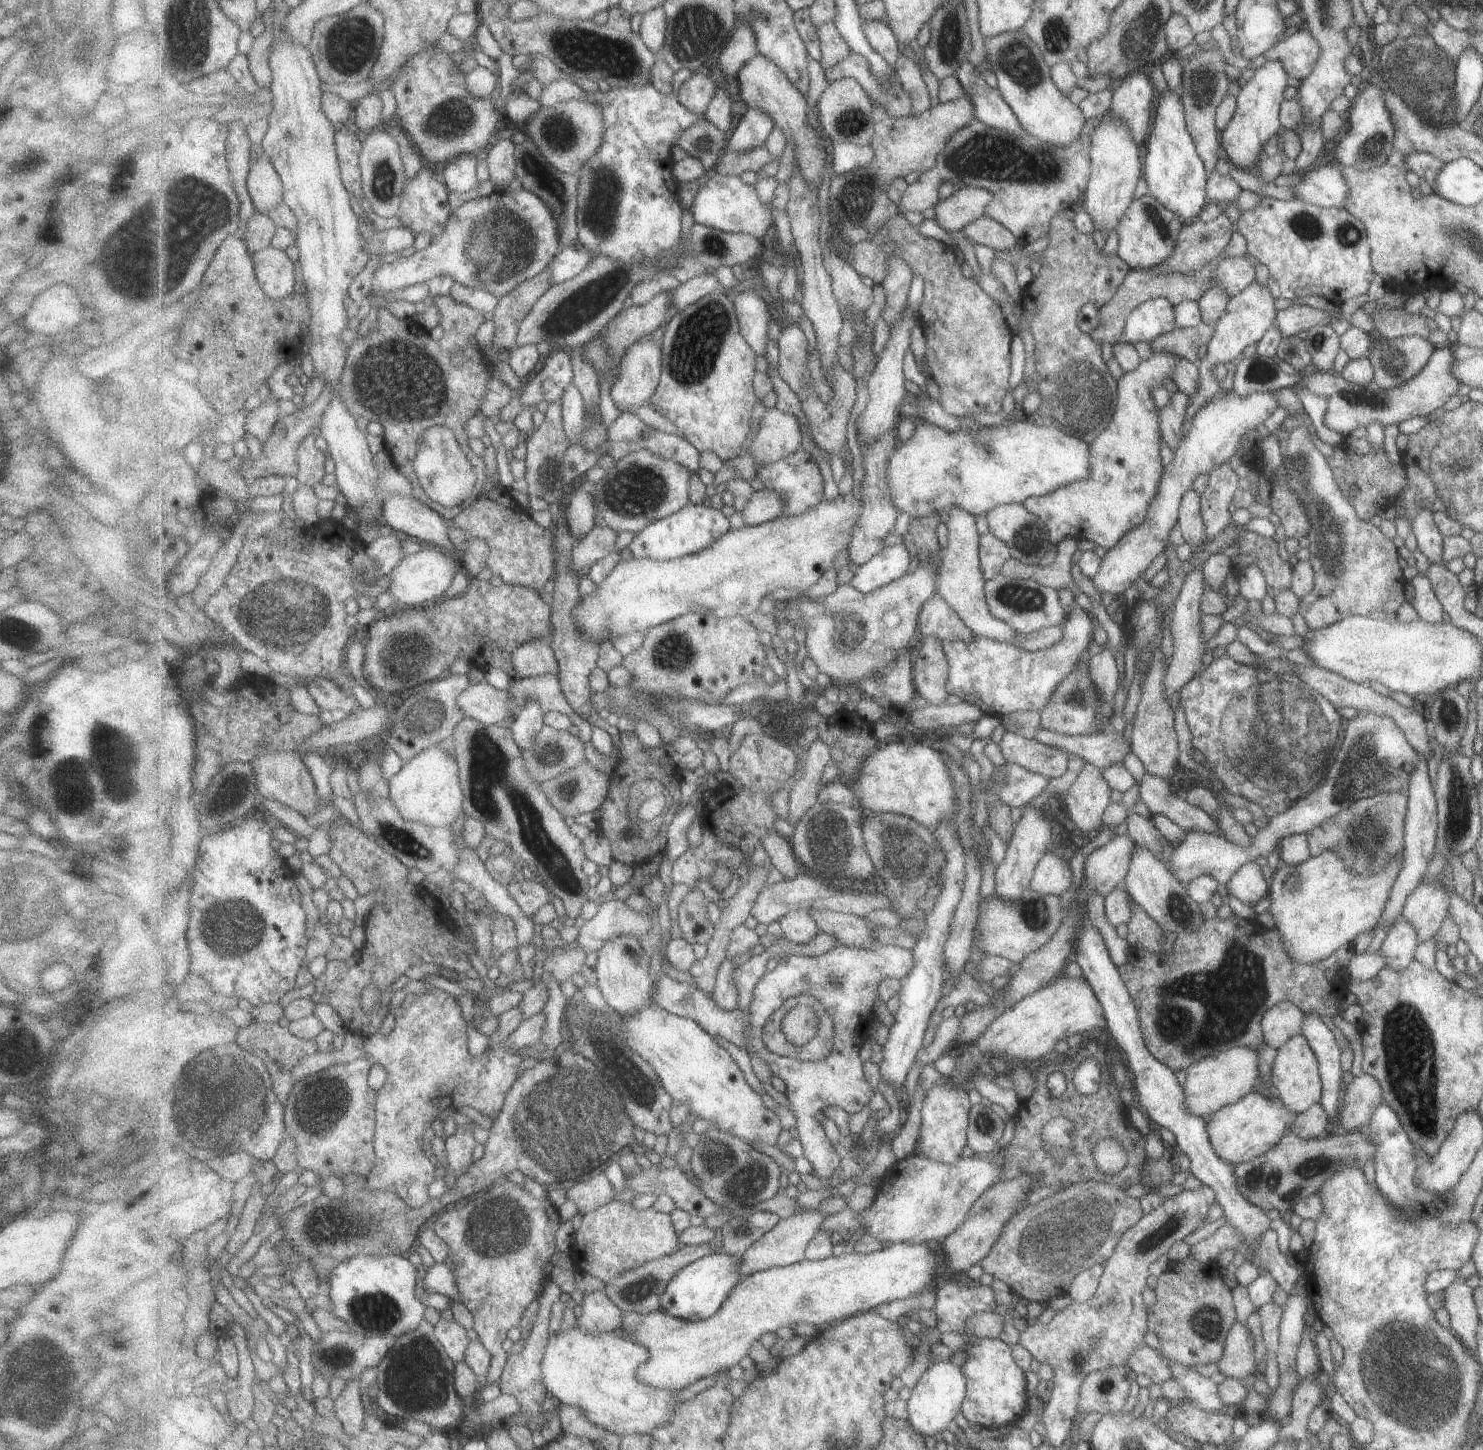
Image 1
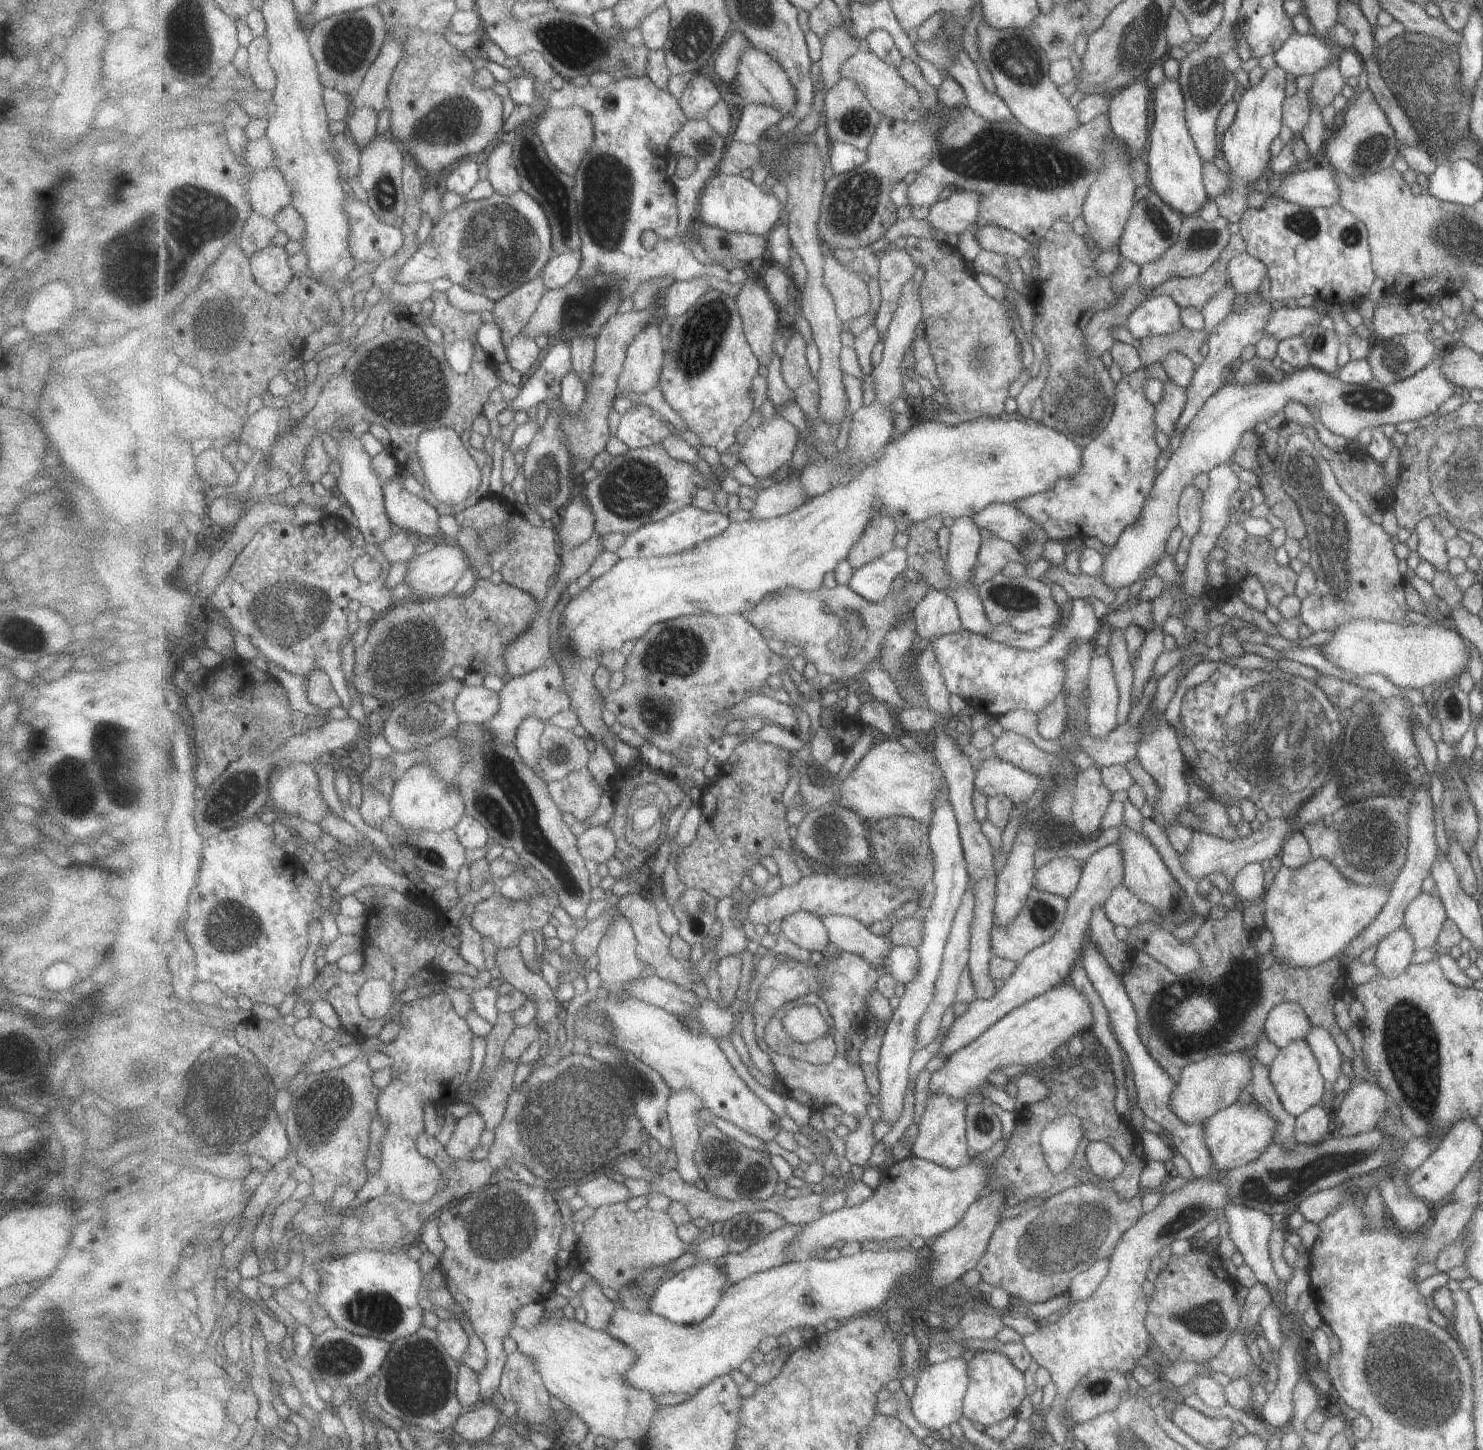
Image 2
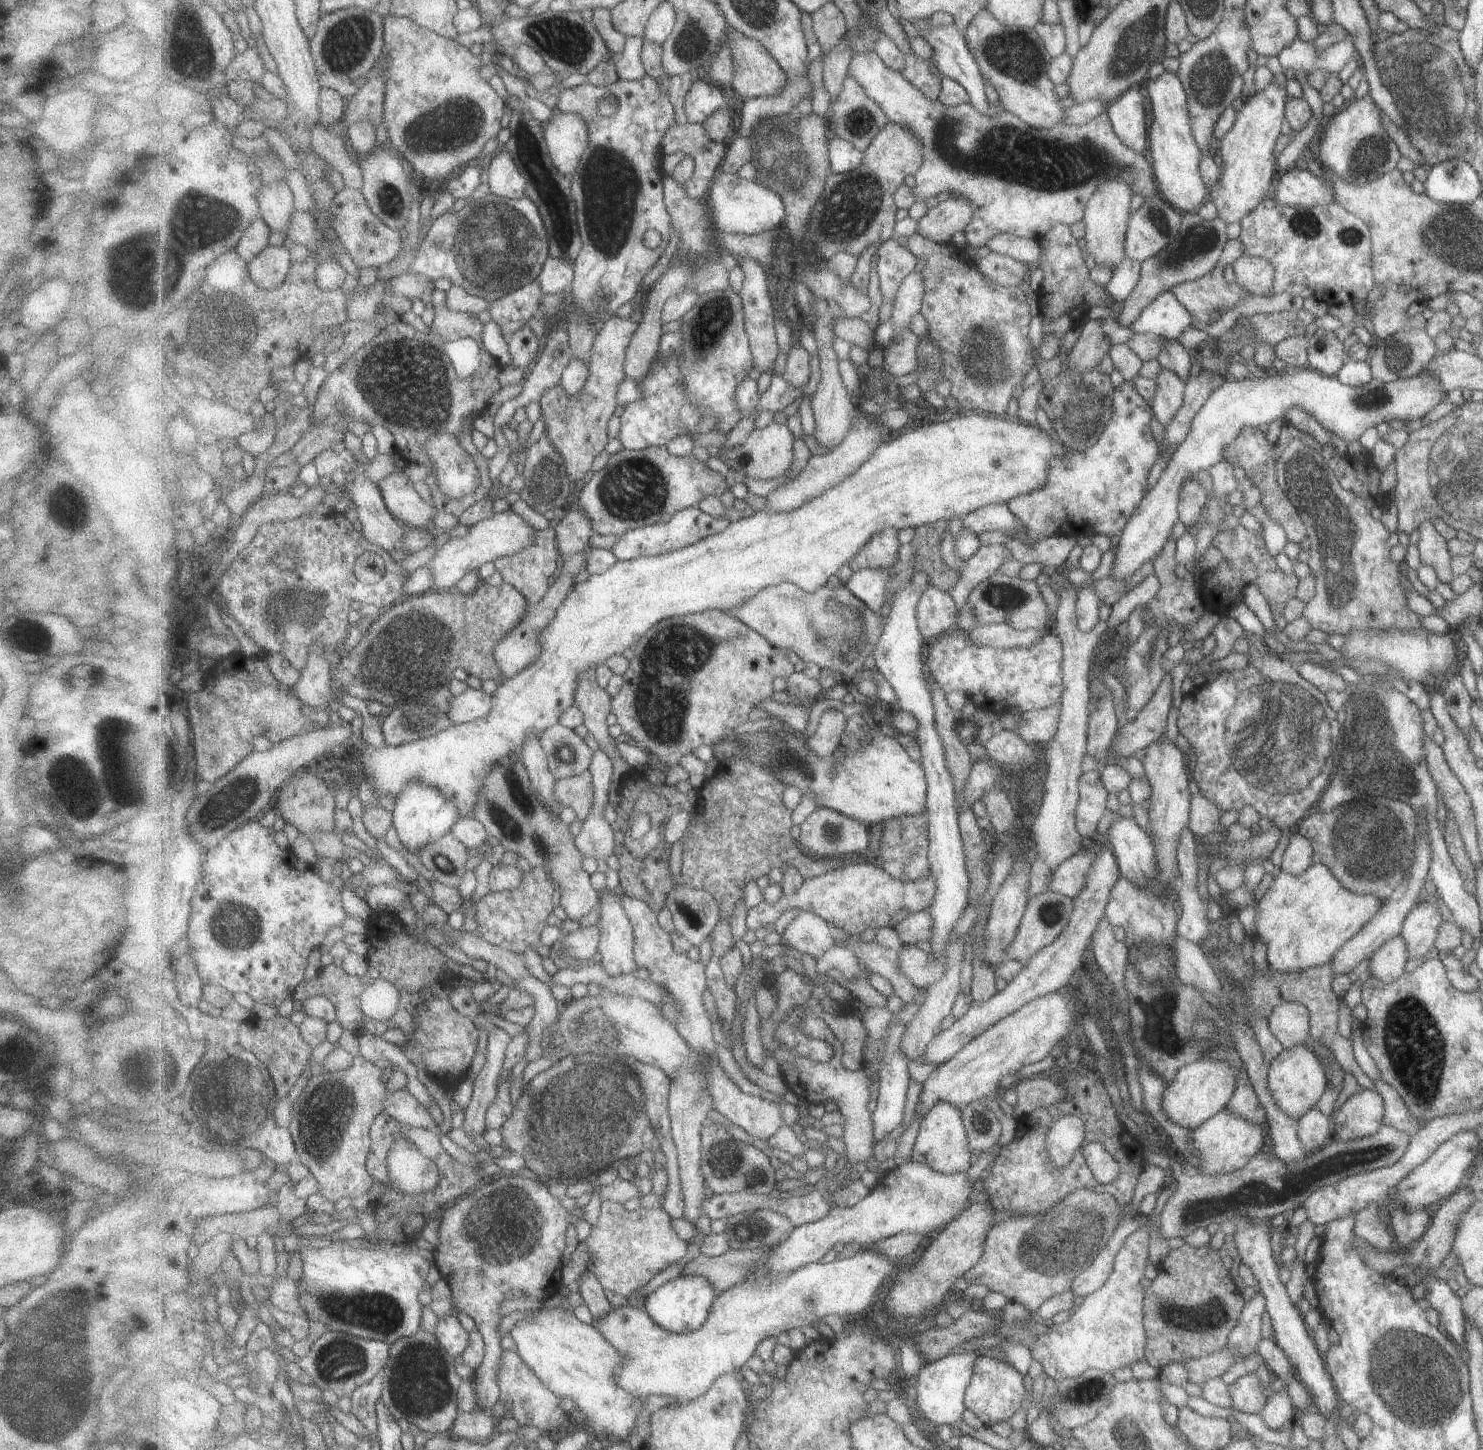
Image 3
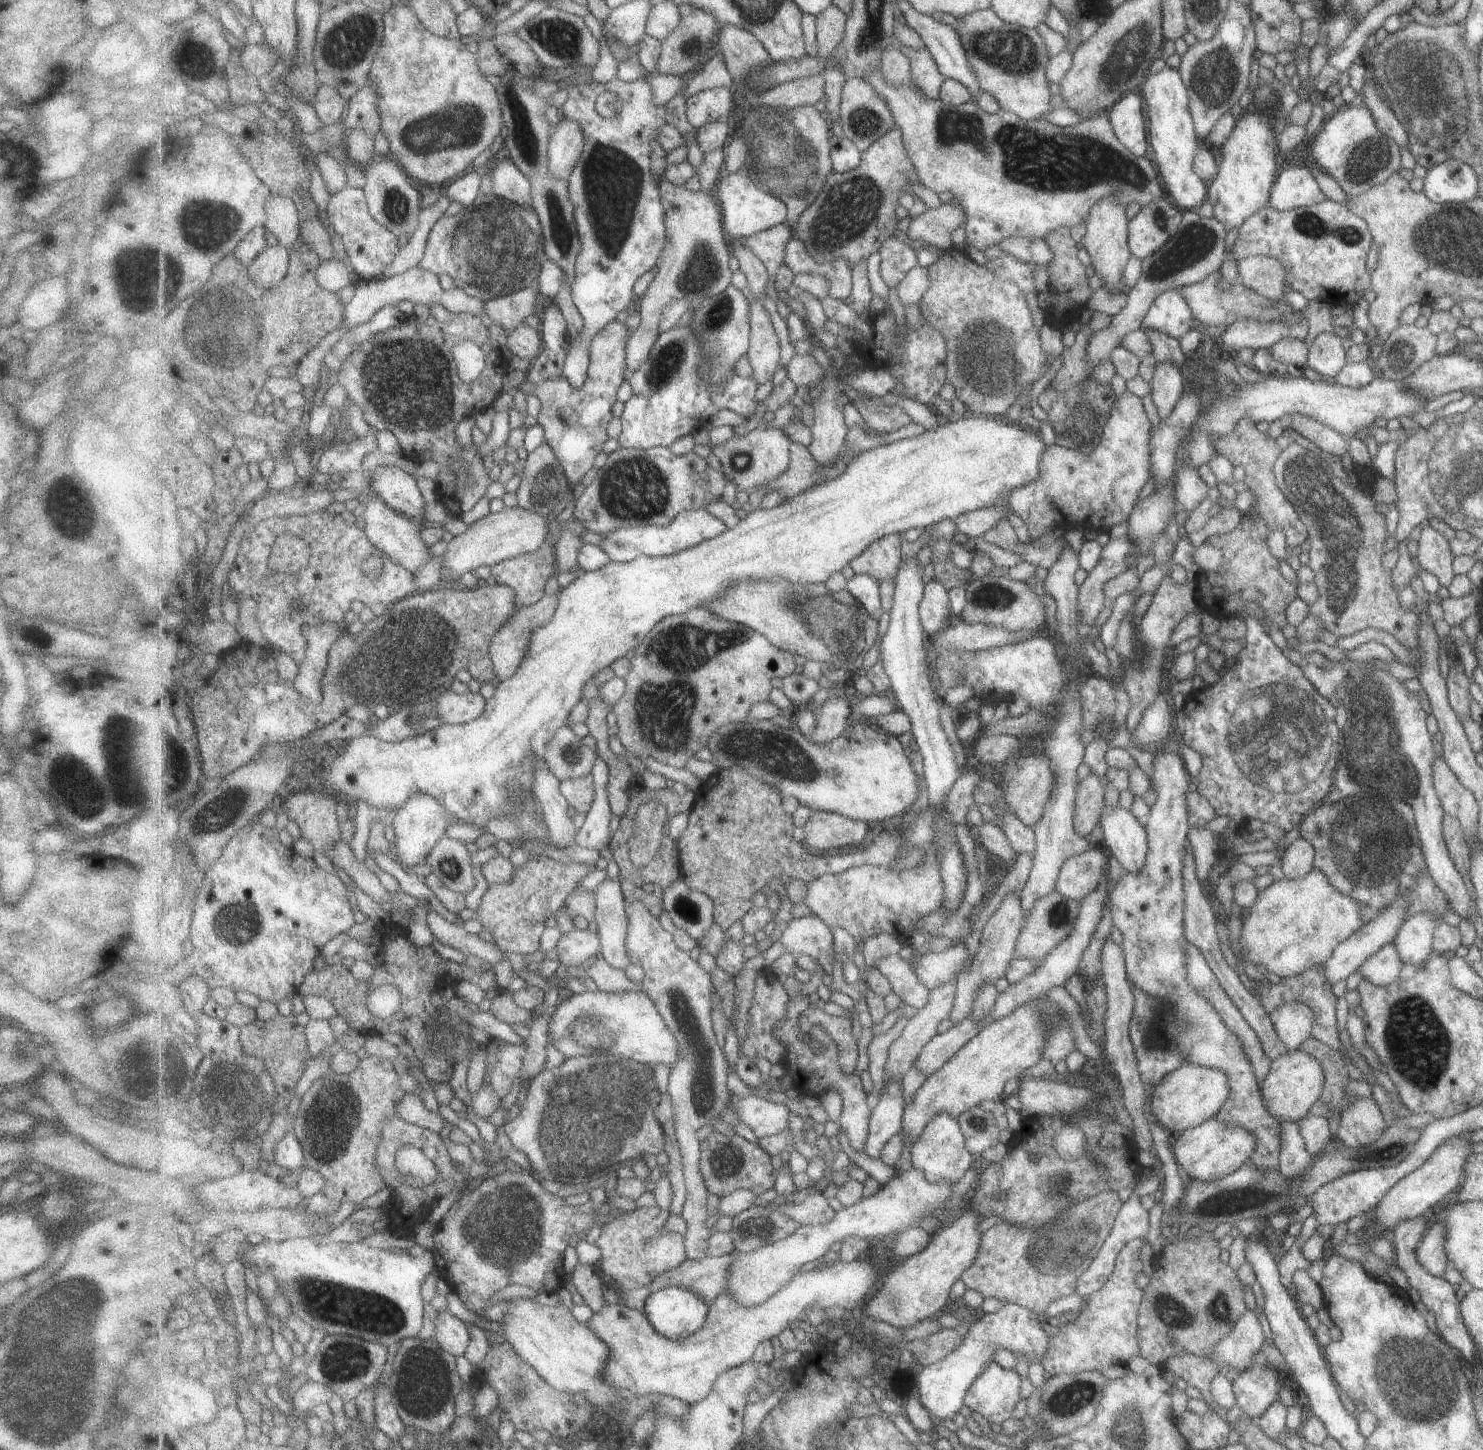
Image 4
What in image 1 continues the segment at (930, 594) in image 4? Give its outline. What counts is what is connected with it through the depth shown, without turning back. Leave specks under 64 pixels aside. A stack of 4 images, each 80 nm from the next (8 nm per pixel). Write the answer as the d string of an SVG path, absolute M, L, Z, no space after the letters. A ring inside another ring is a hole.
M935 594L933 600L927 602L921 610L918 633L919 637L937 636L943 641L957 640L965 644L969 644L973 638L977 640L973 630L964 624L960 615L939 594Z

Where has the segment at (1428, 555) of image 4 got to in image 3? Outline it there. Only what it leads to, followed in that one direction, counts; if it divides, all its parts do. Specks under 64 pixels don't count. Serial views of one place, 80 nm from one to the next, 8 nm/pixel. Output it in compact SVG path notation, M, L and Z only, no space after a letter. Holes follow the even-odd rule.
M1430 521L1421 522L1416 530L1419 541L1415 546L1421 565L1430 566L1439 582L1449 583L1454 577L1449 568L1451 557L1447 552L1446 541L1433 529Z

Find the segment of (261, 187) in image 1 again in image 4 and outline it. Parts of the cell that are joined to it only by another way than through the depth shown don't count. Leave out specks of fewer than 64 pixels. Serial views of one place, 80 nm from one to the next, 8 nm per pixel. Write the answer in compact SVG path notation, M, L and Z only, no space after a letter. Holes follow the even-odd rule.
M272 192L266 211L268 219L265 227L279 239L280 245L291 248L301 242L302 220L294 200Z

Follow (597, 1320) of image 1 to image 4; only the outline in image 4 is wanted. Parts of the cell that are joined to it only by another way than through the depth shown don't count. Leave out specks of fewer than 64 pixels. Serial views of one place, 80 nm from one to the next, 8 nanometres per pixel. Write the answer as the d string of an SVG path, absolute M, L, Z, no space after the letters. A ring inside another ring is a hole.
M577 1263L570 1278L593 1314L604 1310L606 1303L603 1300L603 1286L605 1284L597 1274L595 1265Z

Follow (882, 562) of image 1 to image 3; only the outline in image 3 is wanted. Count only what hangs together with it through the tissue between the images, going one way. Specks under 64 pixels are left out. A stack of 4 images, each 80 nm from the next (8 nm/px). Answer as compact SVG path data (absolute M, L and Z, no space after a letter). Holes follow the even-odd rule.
M894 564L887 568L865 568L854 572L845 585L869 608L879 612L886 604L885 590L889 586L888 580L891 580L889 574L893 571Z

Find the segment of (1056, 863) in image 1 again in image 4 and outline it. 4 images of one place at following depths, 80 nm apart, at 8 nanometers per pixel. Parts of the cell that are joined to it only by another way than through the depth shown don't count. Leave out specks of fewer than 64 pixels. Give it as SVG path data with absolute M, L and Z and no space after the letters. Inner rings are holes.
M1100 846L1067 858L1057 874L1056 892L1073 901L1088 897L1104 880L1109 862Z

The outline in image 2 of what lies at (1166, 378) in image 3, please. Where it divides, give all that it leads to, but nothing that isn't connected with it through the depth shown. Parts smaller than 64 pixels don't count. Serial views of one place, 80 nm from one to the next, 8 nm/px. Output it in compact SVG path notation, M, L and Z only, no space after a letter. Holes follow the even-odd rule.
M1168 381L1163 385L1161 400L1154 405L1154 426L1170 437L1175 432L1177 418L1183 410L1186 395L1185 390Z

